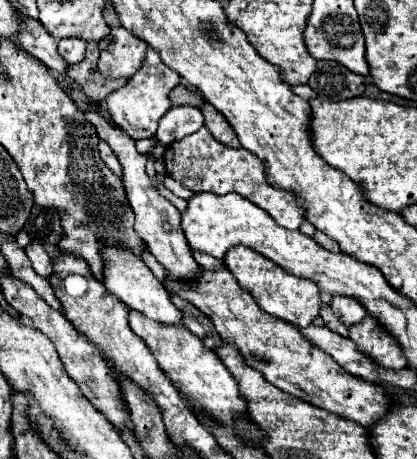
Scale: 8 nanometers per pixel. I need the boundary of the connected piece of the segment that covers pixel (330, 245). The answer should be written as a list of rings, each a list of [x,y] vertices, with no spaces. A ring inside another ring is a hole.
[[[316,231],[314,233],[314,239],[316,239],[316,243],[320,243],[324,249],[328,249],[328,251],[340,251],[340,245],[334,241],[334,239],[330,239],[328,235],[324,235],[322,231]]]

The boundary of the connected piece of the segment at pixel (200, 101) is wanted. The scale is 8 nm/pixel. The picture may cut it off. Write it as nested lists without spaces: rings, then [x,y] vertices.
[[[178,85],[174,87],[174,91],[170,93],[170,101],[172,105],[196,105],[196,107],[202,107],[204,105],[204,97],[196,95],[192,89],[184,87],[184,85]]]

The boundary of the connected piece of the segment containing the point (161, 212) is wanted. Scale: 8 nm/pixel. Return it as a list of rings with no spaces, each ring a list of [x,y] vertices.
[[[60,75],[60,77],[58,77],[58,83],[60,83],[60,87],[72,97],[72,101],[76,103],[76,107],[86,113],[86,119],[96,127],[98,137],[100,137],[102,141],[106,141],[106,143],[112,147],[112,151],[118,155],[118,159],[120,159],[120,163],[122,163],[122,167],[124,167],[124,175],[122,175],[122,179],[124,179],[124,189],[126,189],[128,201],[130,201],[130,205],[132,205],[132,209],[134,209],[134,215],[136,215],[136,225],[134,225],[134,227],[136,227],[136,233],[144,239],[148,251],[150,251],[150,253],[156,257],[156,261],[166,269],[166,275],[168,275],[168,277],[172,277],[172,279],[176,279],[176,281],[192,281],[192,279],[196,279],[196,275],[202,273],[202,267],[194,261],[192,249],[188,247],[188,241],[184,239],[184,231],[180,229],[180,211],[156,191],[154,183],[150,181],[150,177],[148,177],[146,171],[144,171],[150,155],[148,155],[148,153],[146,153],[146,155],[138,153],[136,147],[134,147],[134,139],[130,139],[124,131],[120,131],[120,127],[116,127],[116,125],[108,123],[104,117],[100,117],[100,115],[96,113],[96,109],[92,107],[90,99],[82,93],[82,89],[80,89],[76,83],[72,83],[72,79],[70,79],[68,75]]]

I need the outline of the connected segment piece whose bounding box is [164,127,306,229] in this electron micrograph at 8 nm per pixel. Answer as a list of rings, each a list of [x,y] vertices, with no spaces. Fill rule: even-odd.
[[[206,127],[172,143],[164,153],[164,163],[168,175],[194,193],[202,193],[202,191],[210,191],[216,195],[238,193],[250,199],[252,203],[256,203],[258,207],[262,207],[264,211],[268,211],[276,219],[276,223],[286,229],[300,229],[300,225],[306,221],[304,207],[298,203],[298,197],[292,195],[292,191],[272,187],[264,179],[264,169],[256,155],[250,155],[250,151],[242,147],[240,149],[224,147],[206,131]]]

